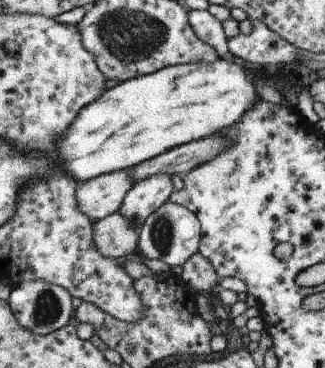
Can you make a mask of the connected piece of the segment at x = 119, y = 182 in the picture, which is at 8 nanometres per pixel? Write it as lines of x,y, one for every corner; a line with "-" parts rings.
130,170
112,171
80,184
76,189
78,209
97,222
120,211
126,193
136,181
130,177

